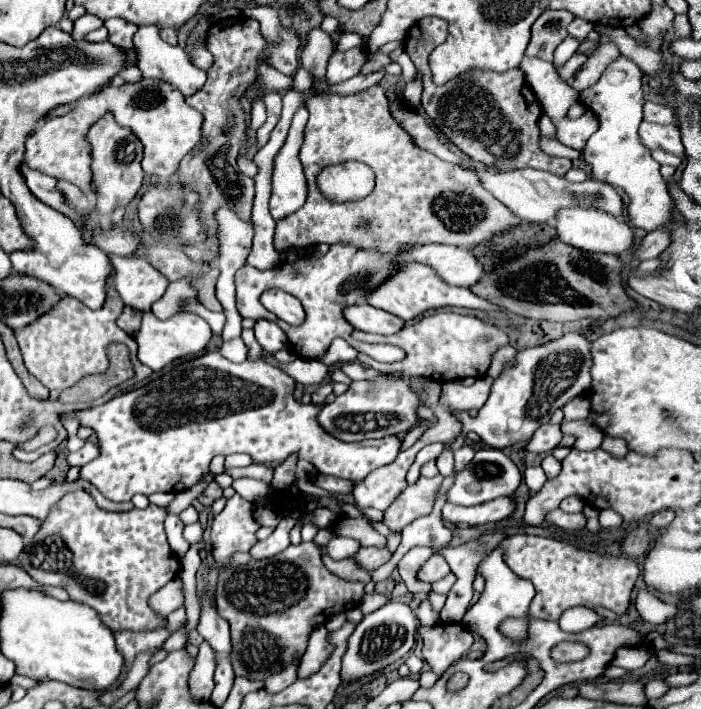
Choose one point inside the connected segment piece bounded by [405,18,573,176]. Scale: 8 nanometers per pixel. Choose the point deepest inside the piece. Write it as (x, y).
(492, 117)

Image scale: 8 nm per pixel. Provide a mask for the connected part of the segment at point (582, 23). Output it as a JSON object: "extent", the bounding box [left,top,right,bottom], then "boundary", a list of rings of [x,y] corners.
{"extent":[567,18,593,40],"boundary":[[[575,18],[567,28],[569,36],[573,36],[575,40],[585,40],[591,30],[593,30],[593,24],[587,22],[587,20],[581,20],[581,18]]]}

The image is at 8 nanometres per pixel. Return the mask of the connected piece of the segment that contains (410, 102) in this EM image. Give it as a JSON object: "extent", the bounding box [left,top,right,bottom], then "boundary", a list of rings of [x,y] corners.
{"extent":[405,74,421,108],"boundary":[[[417,74],[417,82],[411,82],[405,86],[405,104],[409,108],[419,108],[421,104],[421,74]]]}

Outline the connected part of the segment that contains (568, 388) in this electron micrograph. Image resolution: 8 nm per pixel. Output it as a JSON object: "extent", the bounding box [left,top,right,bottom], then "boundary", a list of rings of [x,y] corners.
{"extent":[459,332,589,450],"boundary":[[[569,332],[559,340],[517,352],[517,366],[507,368],[493,382],[489,400],[479,410],[479,416],[471,418],[467,412],[459,414],[463,432],[475,432],[487,446],[499,450],[527,442],[539,426],[551,420],[557,408],[563,408],[569,400],[583,396],[589,390],[589,368],[589,342],[579,332]]]}

